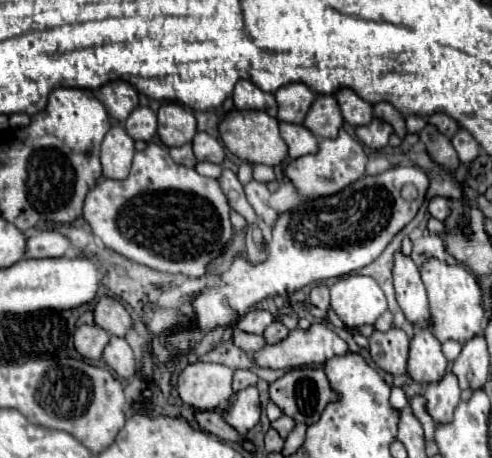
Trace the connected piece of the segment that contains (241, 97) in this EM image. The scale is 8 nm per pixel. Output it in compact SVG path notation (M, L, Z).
M241 79L235 85L233 103L235 103L237 111L257 109L257 111L269 111L269 115L273 115L273 117L277 115L277 101L273 99L273 95L261 91L257 85L253 85L247 79Z

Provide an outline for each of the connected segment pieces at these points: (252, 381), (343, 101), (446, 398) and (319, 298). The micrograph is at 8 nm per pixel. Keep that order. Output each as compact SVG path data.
M237 369L235 377L233 377L233 391L241 391L241 389L245 389L249 385L257 385L257 381L259 381L259 377L253 371Z
M341 89L337 95L337 101L341 105L341 113L345 117L347 123L351 123L353 127L357 125L369 125L373 121L373 105L361 97L357 97L353 91L349 89Z
M447 373L441 381L435 381L425 391L427 411L435 419L435 423L449 423L453 419L453 411L461 401L461 389L457 385L457 377Z
M315 285L311 289L311 305L319 307L319 309L329 309L329 287L327 285Z

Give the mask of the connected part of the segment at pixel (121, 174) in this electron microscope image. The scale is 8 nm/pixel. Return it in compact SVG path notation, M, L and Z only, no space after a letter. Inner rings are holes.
M113 125L100 146L100 161L103 177L125 179L131 169L131 159L135 155L133 139L125 133L121 125Z

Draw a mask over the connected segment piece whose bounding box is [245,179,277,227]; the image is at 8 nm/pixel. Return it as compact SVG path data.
M253 179L253 181L249 181L249 183L245 185L245 195L247 195L247 201L251 203L251 207L255 209L255 213L257 213L259 217L263 217L263 221L267 223L267 227L273 225L273 217L277 217L277 213L269 207L269 197L271 197L271 193L269 193L267 185Z

